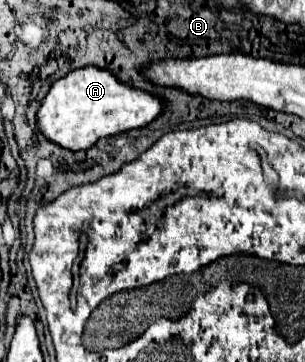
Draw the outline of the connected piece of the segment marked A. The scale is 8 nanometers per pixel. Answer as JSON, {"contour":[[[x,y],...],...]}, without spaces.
{"contour":[[[84,67],[70,71],[50,87],[36,113],[36,125],[48,141],[70,151],[86,151],[100,137],[148,125],[162,113],[162,109],[164,105],[158,97],[120,83],[110,71]]]}

